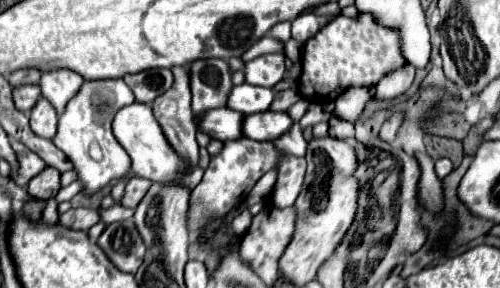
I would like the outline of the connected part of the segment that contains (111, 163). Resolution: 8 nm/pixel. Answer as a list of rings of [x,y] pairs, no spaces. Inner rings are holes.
[[[86,80],[58,116],[58,130],[52,142],[72,160],[78,180],[84,184],[84,194],[94,194],[128,172],[128,154],[112,136],[112,120],[122,104],[132,102],[134,94],[124,80]]]

